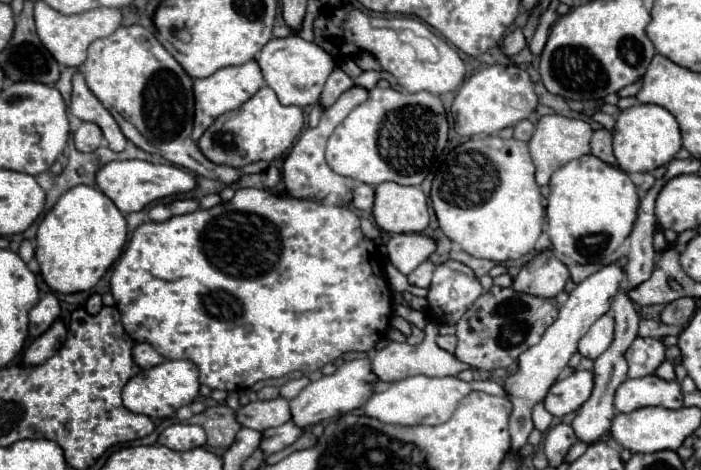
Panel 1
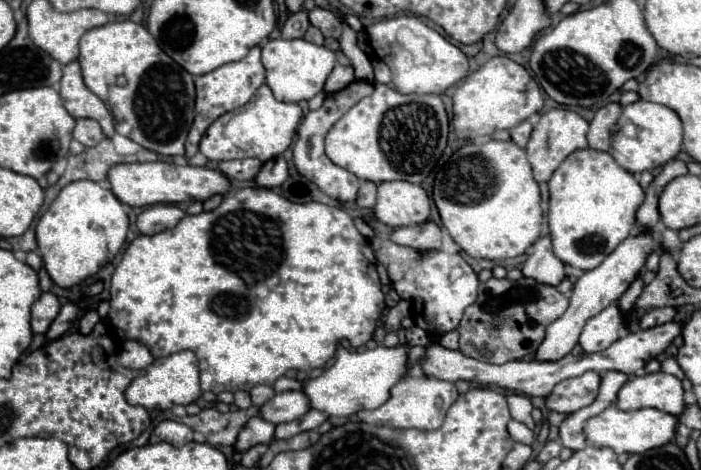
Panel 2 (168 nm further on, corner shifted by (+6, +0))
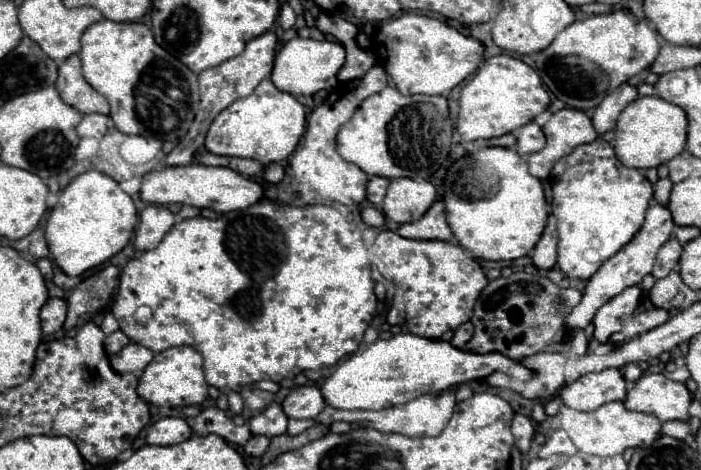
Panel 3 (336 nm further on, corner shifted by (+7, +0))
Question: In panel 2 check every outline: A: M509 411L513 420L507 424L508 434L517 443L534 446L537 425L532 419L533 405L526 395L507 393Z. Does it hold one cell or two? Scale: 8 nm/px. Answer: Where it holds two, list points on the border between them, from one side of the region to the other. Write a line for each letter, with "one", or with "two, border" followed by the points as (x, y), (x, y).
A: two, border (513, 420), (519, 420), (535, 430)

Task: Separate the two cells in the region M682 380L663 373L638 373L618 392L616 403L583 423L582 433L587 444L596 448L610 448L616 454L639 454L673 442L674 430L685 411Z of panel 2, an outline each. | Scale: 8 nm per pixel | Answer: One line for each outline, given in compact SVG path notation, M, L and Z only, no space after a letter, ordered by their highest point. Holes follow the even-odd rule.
M638 373L618 392L616 405L624 411L643 408L659 409L666 414L679 417L685 411L682 380L674 375L663 373Z
M613 403L599 415L586 420L583 423L582 433L586 437L587 444L592 447L610 448L616 454L639 454L673 442L674 430L678 422L679 417L666 414L659 409L643 408L624 411Z

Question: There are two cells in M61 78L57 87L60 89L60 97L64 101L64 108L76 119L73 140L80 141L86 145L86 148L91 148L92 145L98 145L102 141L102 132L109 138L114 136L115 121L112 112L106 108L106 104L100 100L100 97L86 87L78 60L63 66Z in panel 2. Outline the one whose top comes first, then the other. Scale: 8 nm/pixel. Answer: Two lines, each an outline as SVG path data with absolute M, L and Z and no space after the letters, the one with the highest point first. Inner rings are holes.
M78 60L63 66L63 75L57 85L64 108L74 119L96 119L102 132L109 138L115 134L112 112L89 87L86 87Z
M76 119L73 140L80 141L80 143L86 145L86 148L98 145L102 141L102 127L100 127L100 123L96 119Z

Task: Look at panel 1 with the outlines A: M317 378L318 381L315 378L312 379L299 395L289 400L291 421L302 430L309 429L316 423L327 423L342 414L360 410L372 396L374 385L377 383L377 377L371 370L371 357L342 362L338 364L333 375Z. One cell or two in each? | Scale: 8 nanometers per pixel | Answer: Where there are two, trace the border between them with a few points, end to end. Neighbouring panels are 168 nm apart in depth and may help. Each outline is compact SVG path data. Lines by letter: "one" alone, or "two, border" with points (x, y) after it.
A: one

